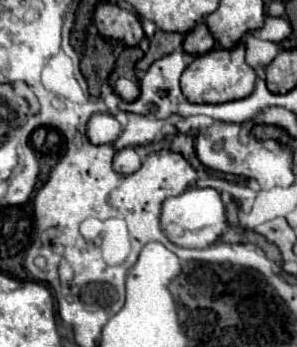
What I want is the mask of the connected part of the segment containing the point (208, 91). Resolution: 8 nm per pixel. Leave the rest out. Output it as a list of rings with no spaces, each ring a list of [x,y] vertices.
[[[237,44],[235,48],[209,50],[207,54],[197,56],[181,76],[181,90],[189,102],[195,104],[223,104],[231,100],[245,98],[255,88],[255,72],[245,62],[245,46]]]

